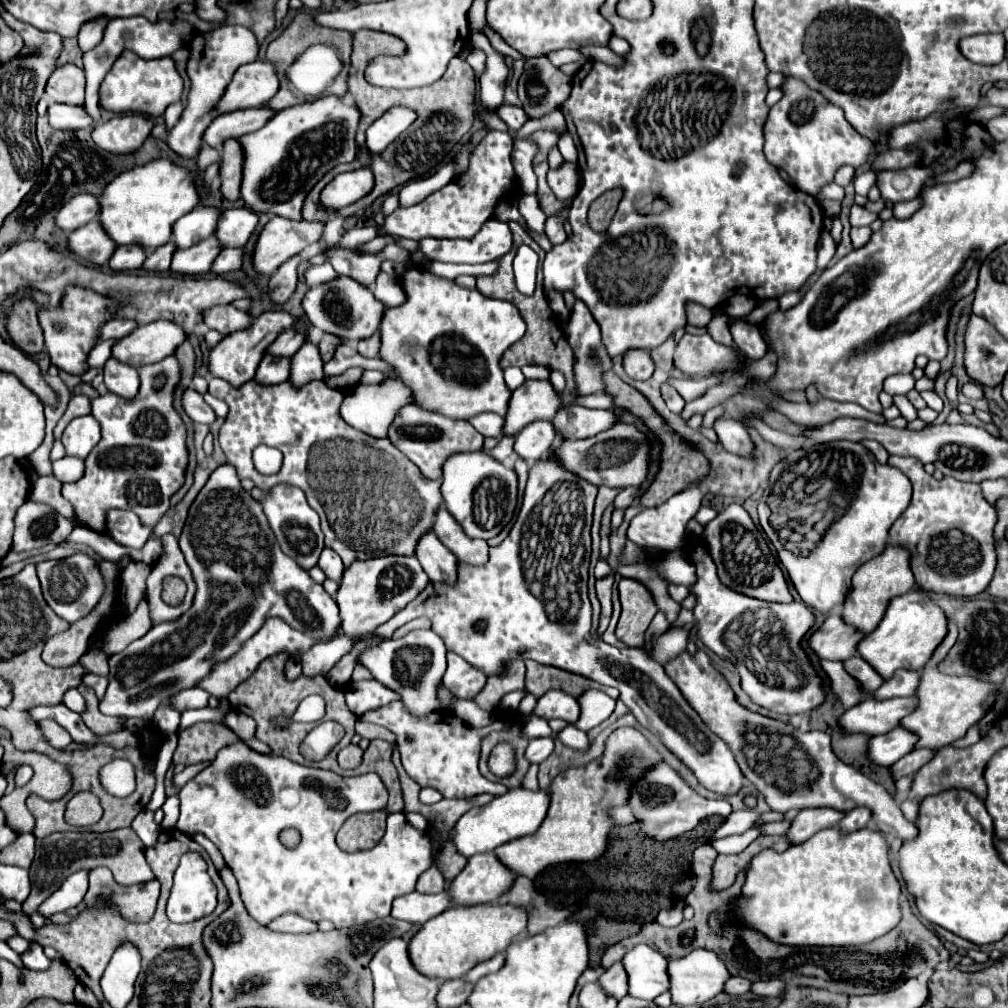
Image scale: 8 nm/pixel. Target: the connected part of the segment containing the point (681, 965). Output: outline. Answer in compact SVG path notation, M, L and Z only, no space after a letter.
M697 949L683 959L669 959L669 993L677 1005L699 1005L715 997L729 971L725 963L705 949Z

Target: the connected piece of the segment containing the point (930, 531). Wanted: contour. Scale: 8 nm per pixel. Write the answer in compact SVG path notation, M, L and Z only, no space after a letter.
M889 457L891 467L899 467L913 485L913 497L907 511L893 523L889 543L911 553L911 571L919 589L927 593L947 593L955 597L973 597L987 589L993 579L997 555L993 545L993 527L997 511L985 501L979 485L963 483L953 477L937 481L913 457Z

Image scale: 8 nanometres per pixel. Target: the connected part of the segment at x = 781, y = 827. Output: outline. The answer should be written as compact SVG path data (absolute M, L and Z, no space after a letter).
M779 821L779 823L767 823L761 829L761 835L785 835L789 829L789 821Z

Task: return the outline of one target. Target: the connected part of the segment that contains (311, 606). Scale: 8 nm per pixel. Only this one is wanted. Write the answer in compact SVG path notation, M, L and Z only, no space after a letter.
M229 463L217 467L195 497L179 537L179 547L197 583L195 603L177 621L155 625L147 635L133 641L125 651L109 657L109 687L99 703L99 711L103 715L151 717L165 699L165 693L159 689L197 687L197 681L207 677L217 663L233 657L269 617L281 617L293 629L299 629L315 639L331 639L341 631L341 617L335 599L331 599L321 585L313 583L307 571L303 571L291 557L281 553L261 505L241 487L239 477Z

